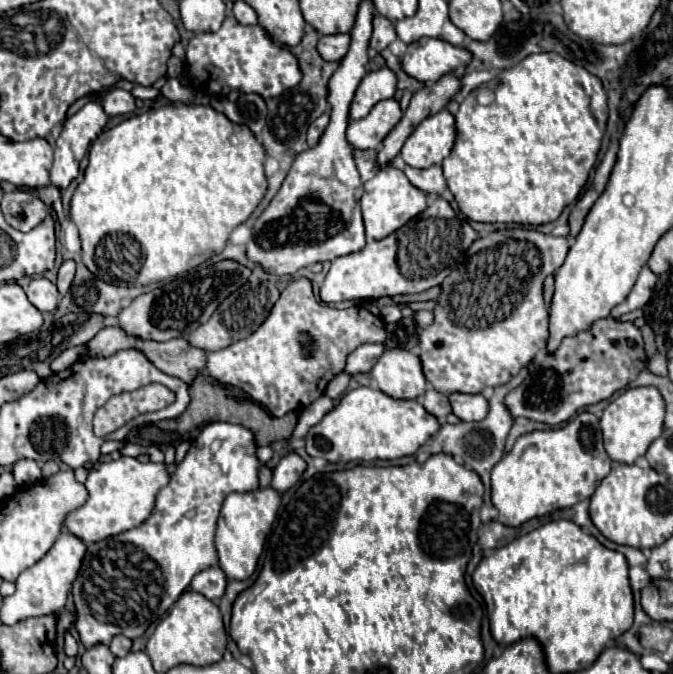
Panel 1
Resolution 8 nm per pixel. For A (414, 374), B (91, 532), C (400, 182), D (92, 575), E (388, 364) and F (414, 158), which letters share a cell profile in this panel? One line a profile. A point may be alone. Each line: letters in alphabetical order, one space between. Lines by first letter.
A E
B
C
D
F

